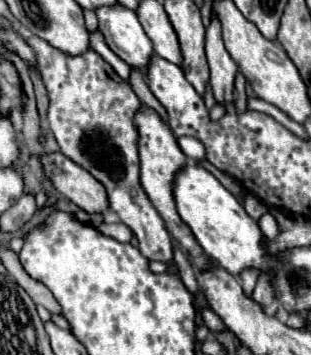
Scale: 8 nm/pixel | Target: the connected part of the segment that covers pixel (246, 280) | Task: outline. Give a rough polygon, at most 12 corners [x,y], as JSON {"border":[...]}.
{"border":[[243,270],[239,276],[245,296],[251,296],[257,270]]}

